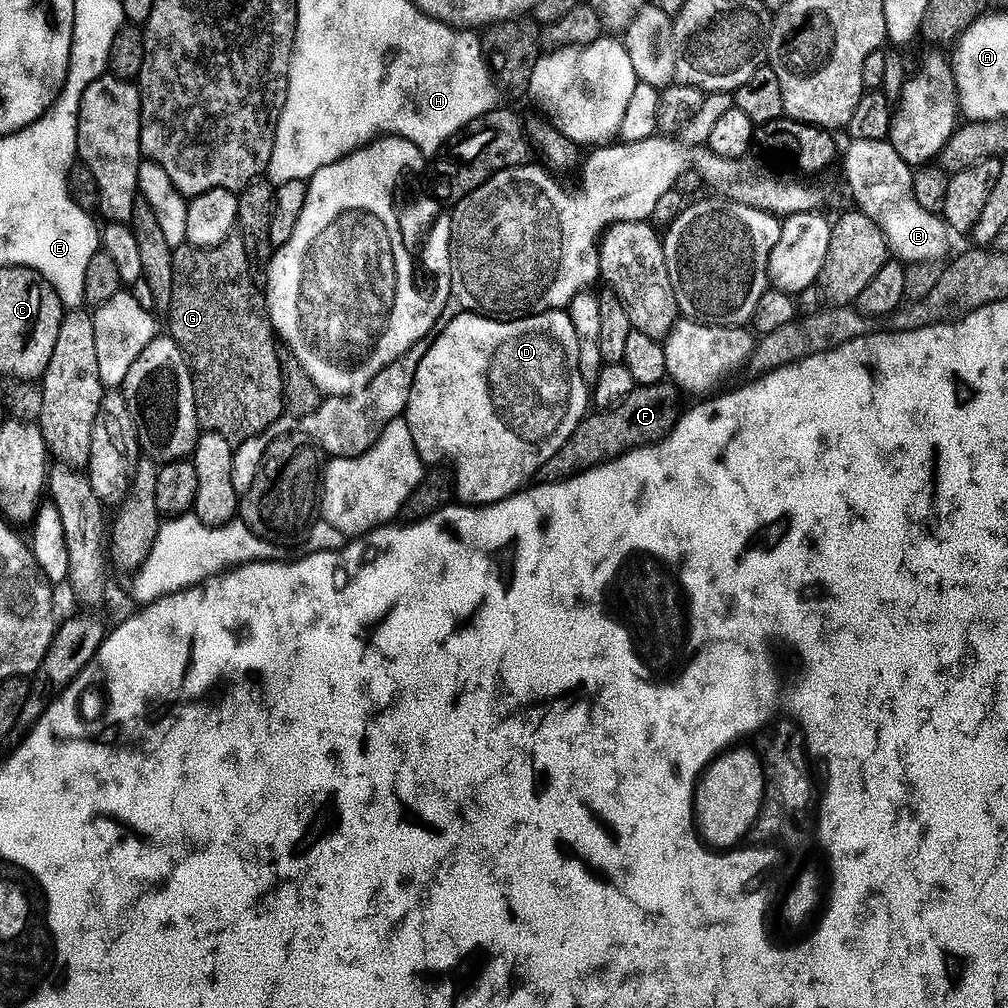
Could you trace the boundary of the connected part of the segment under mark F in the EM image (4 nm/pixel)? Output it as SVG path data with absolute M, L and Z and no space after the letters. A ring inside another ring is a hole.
M668 382L649 388L637 387L629 391L617 406L601 411L596 416L592 414L581 419L566 446L562 446L562 450L558 450L558 454L554 454L554 458L550 458L550 462L546 462L546 466L540 471L539 483L562 484L574 476L581 476L583 472L591 472L594 468L610 464L627 452L659 444L680 421L680 399L681 393Z

